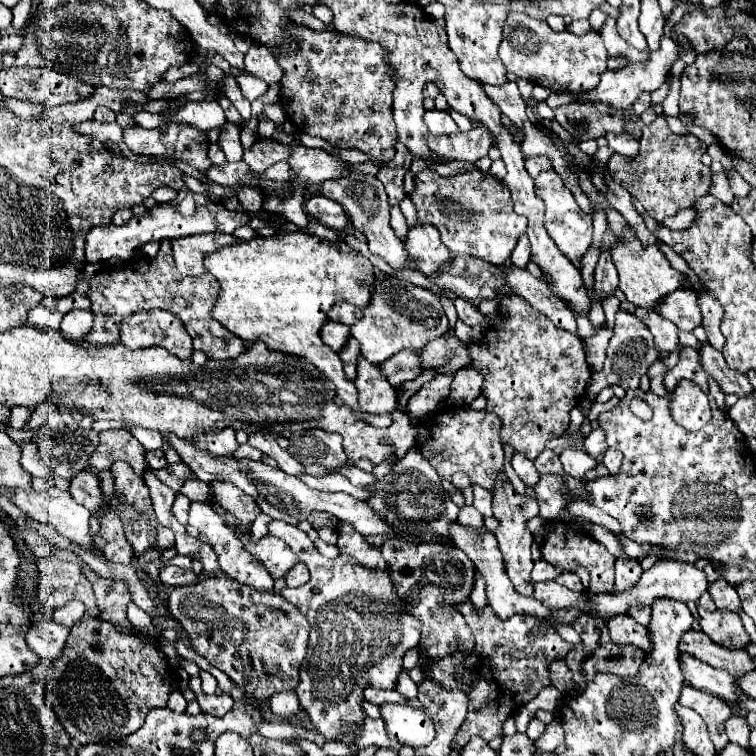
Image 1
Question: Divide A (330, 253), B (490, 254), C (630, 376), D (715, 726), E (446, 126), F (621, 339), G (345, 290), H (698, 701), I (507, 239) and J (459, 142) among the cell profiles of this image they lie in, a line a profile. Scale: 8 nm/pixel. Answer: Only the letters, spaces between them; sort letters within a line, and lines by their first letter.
A G
B I
C F
D H
E
J

